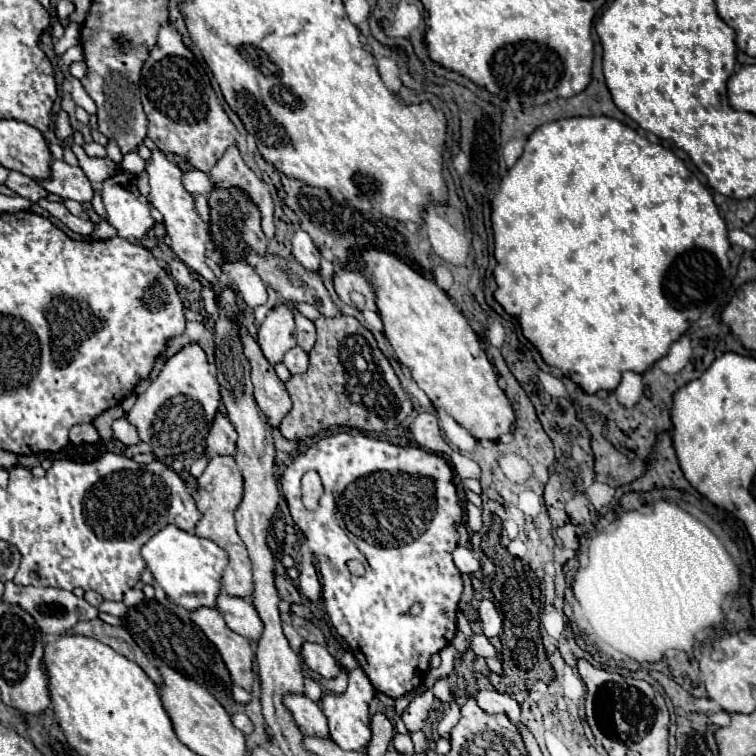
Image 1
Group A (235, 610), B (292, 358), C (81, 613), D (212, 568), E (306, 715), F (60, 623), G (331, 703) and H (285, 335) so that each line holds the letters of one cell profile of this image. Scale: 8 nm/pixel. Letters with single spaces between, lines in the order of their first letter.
A
B
C F
D
E
G
H

